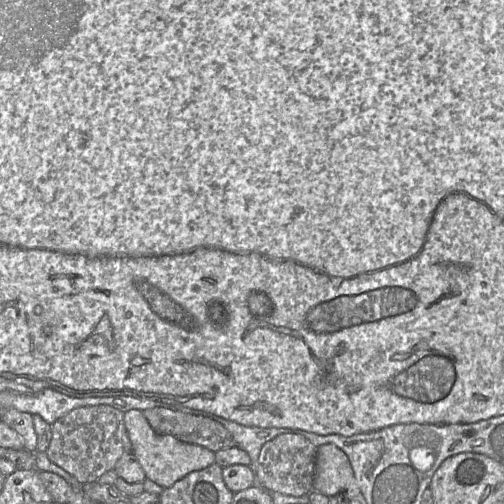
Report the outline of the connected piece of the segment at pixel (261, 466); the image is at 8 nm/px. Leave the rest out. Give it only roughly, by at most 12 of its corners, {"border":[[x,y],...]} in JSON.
{"border":[[284,433],[266,442],[255,467],[267,491],[313,491],[317,447]]}

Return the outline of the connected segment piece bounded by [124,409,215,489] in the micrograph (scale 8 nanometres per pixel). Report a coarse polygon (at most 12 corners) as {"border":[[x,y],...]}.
{"border":[[141,410],[124,413],[132,453],[164,489],[215,463],[203,446],[157,434]]}

